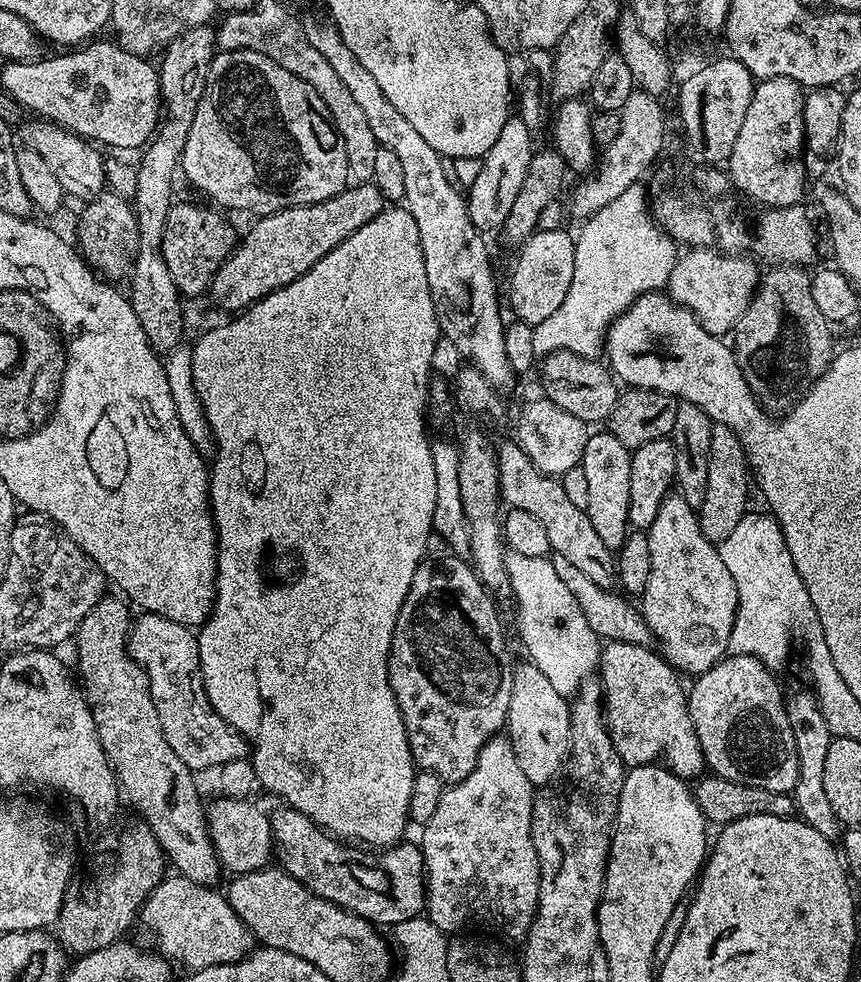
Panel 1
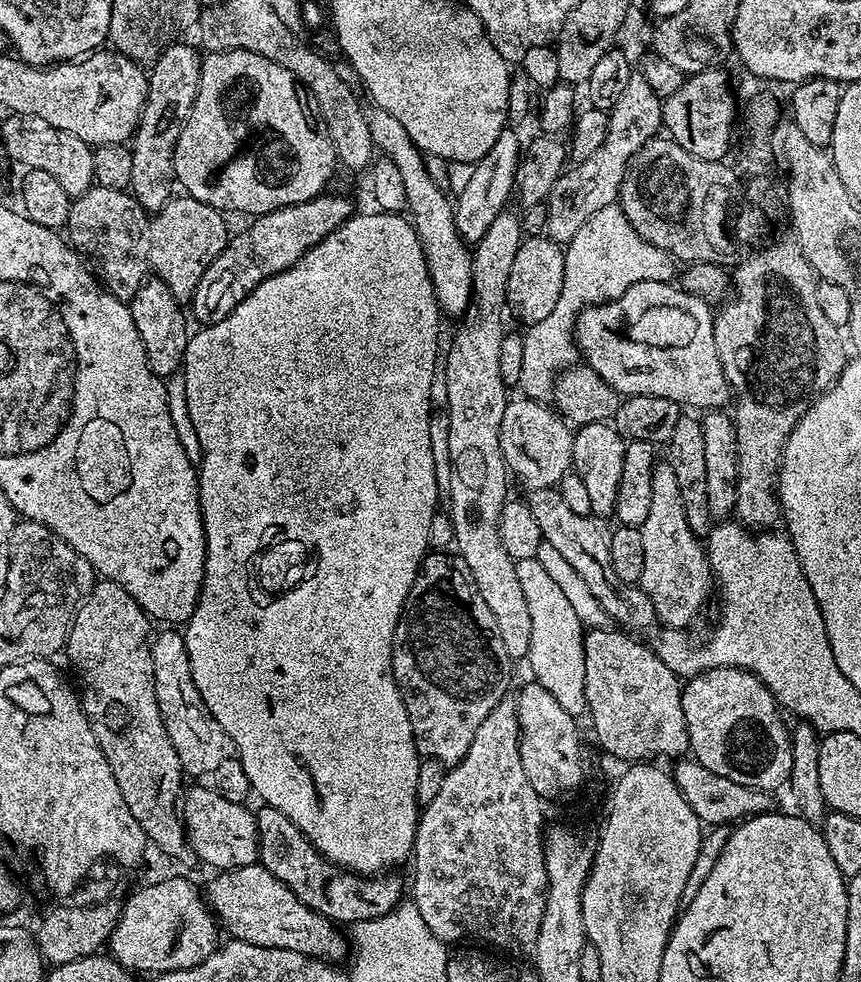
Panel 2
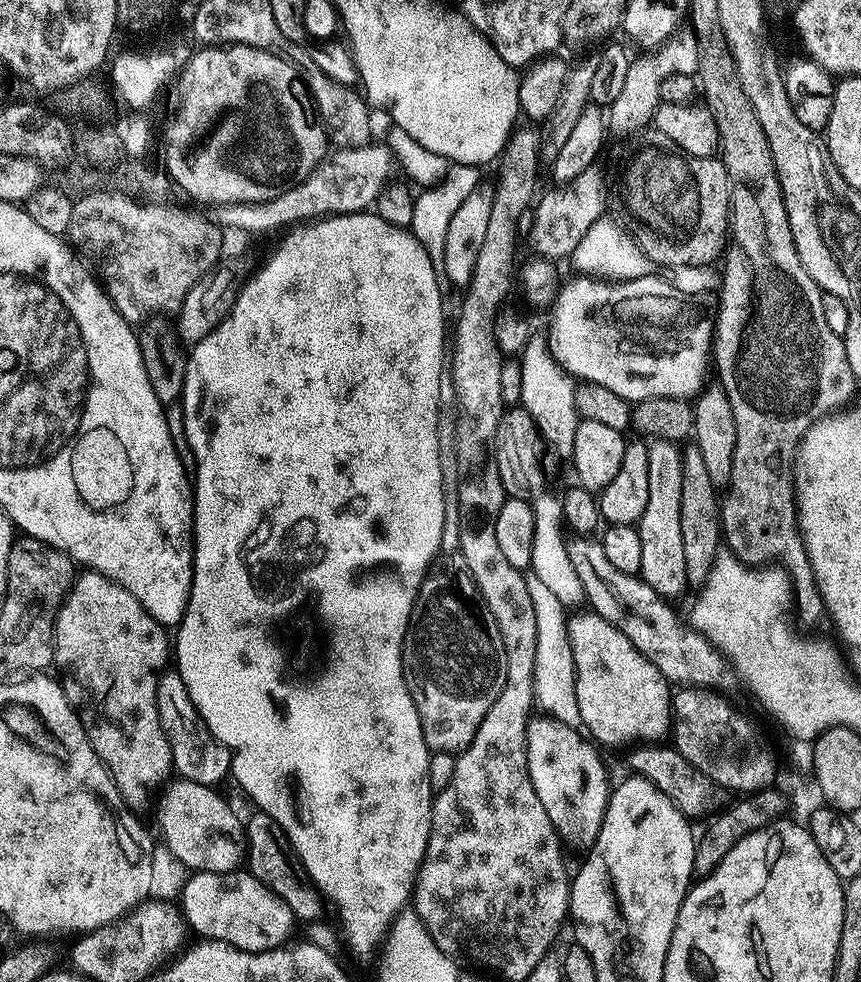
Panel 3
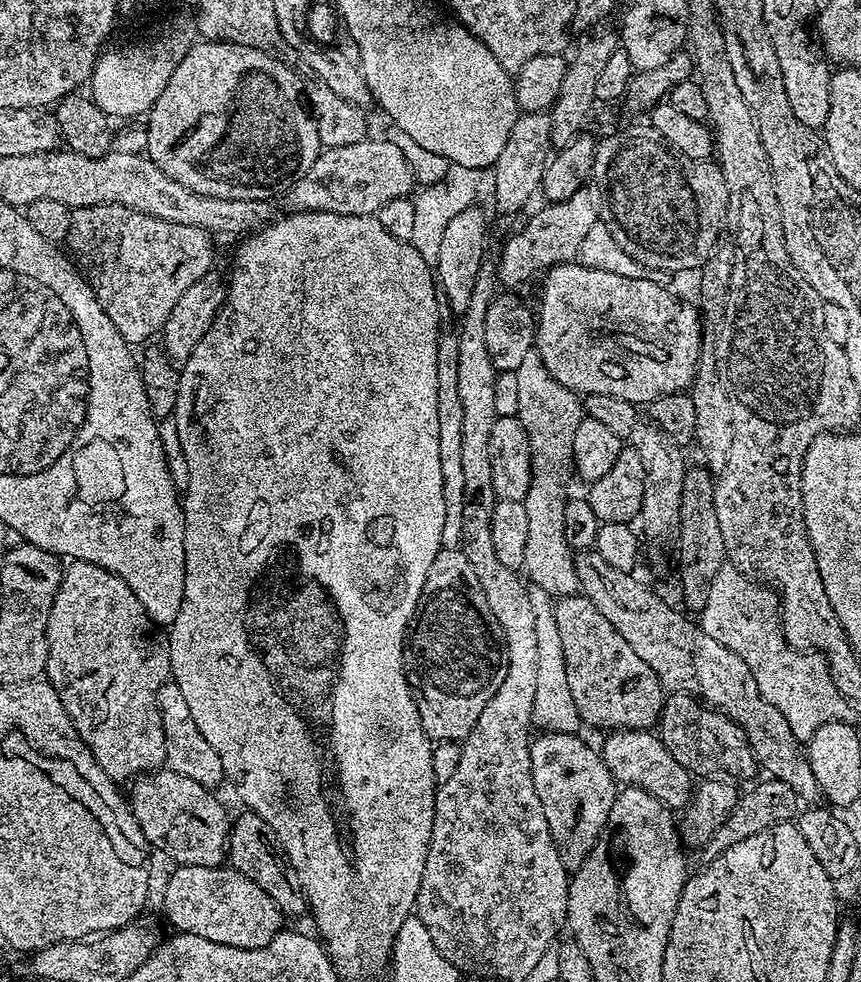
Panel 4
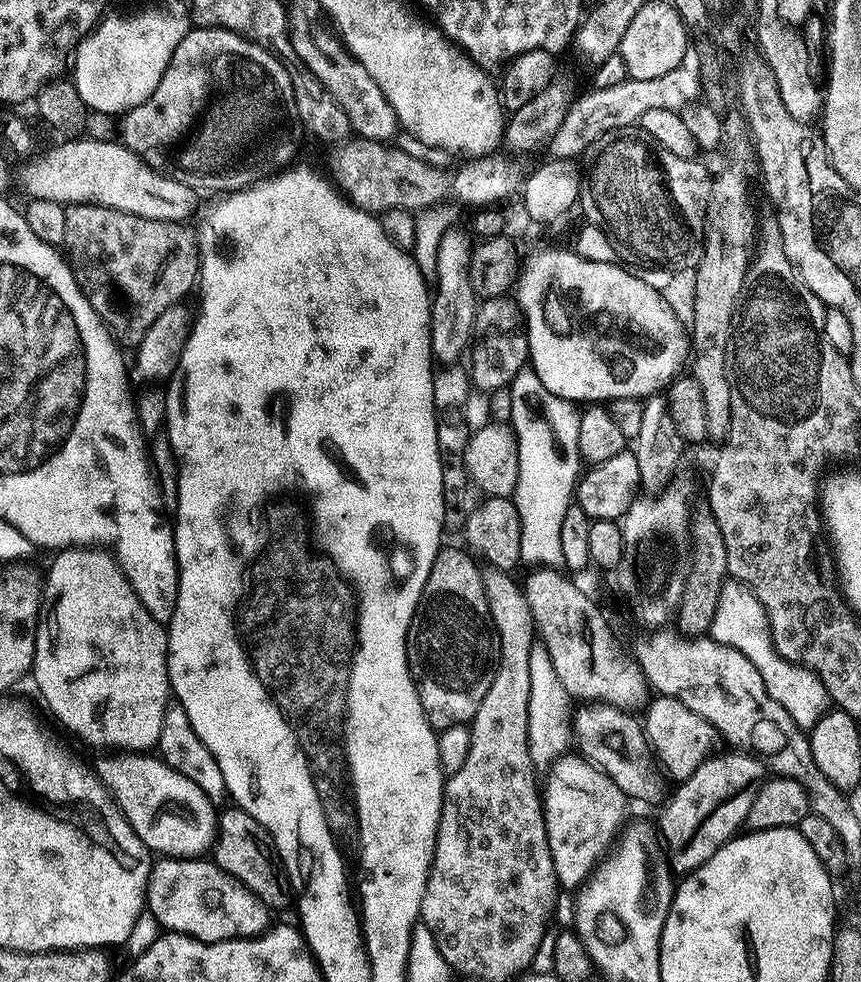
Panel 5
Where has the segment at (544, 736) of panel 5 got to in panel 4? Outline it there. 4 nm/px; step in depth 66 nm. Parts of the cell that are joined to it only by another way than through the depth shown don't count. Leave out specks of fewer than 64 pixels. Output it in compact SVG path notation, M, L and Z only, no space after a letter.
M532 586L528 589L530 603L534 608L534 619L537 623L538 662L537 692L534 694L532 715L541 729L549 732L579 733L582 721L578 706L574 706L574 697L570 695L570 682L566 682L566 658L562 654L562 638L558 635L558 622L553 597L546 590Z

